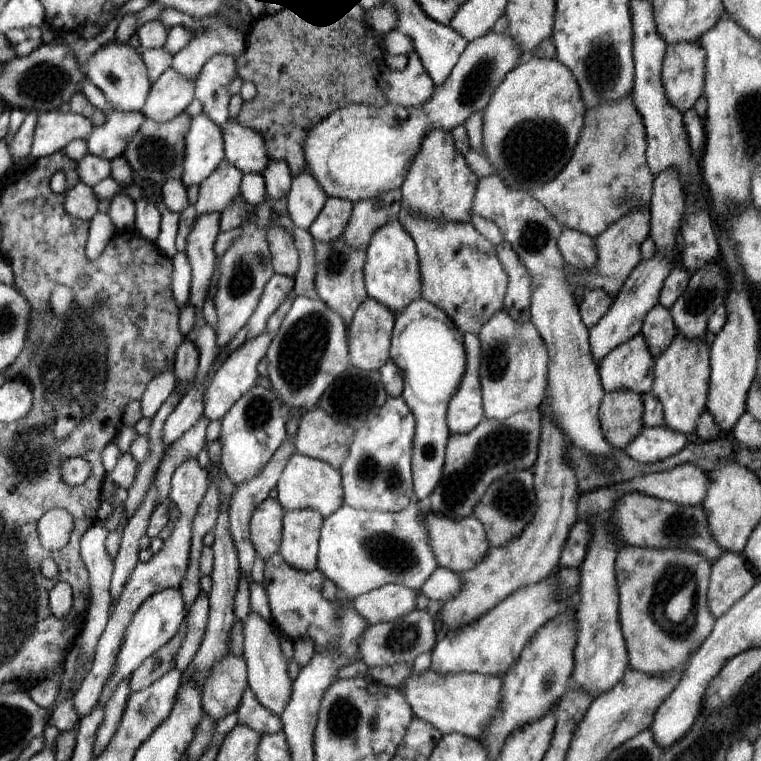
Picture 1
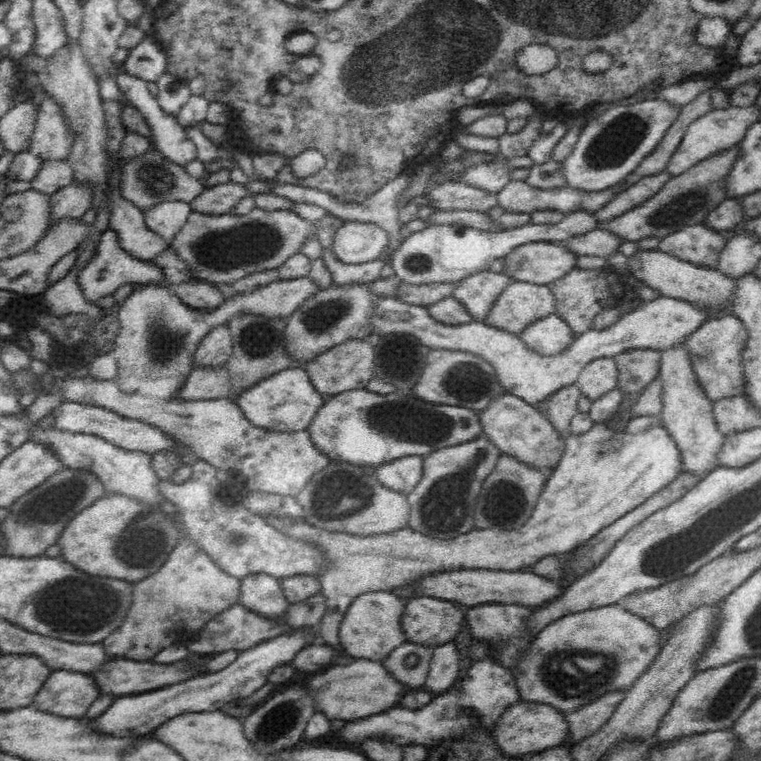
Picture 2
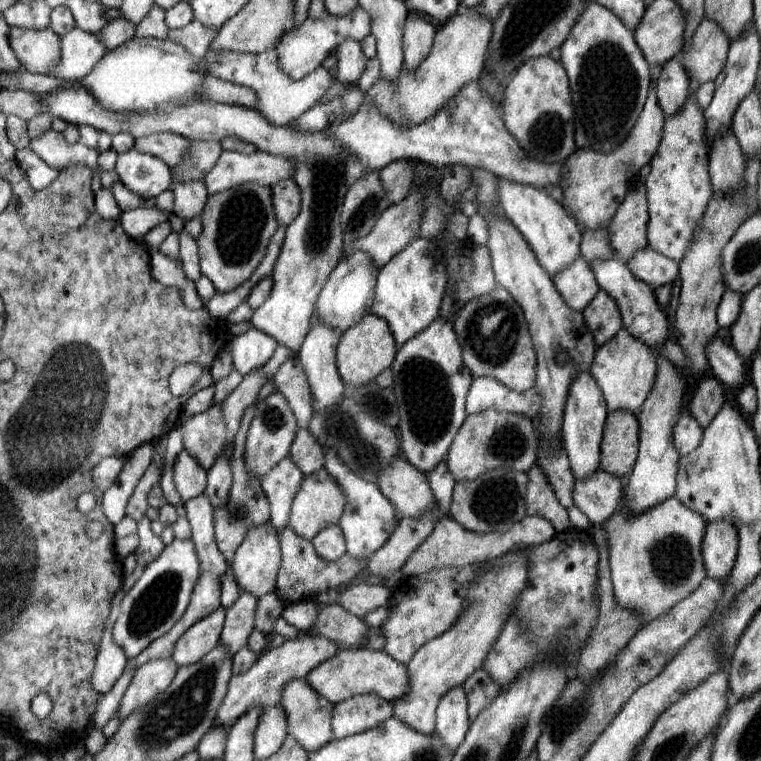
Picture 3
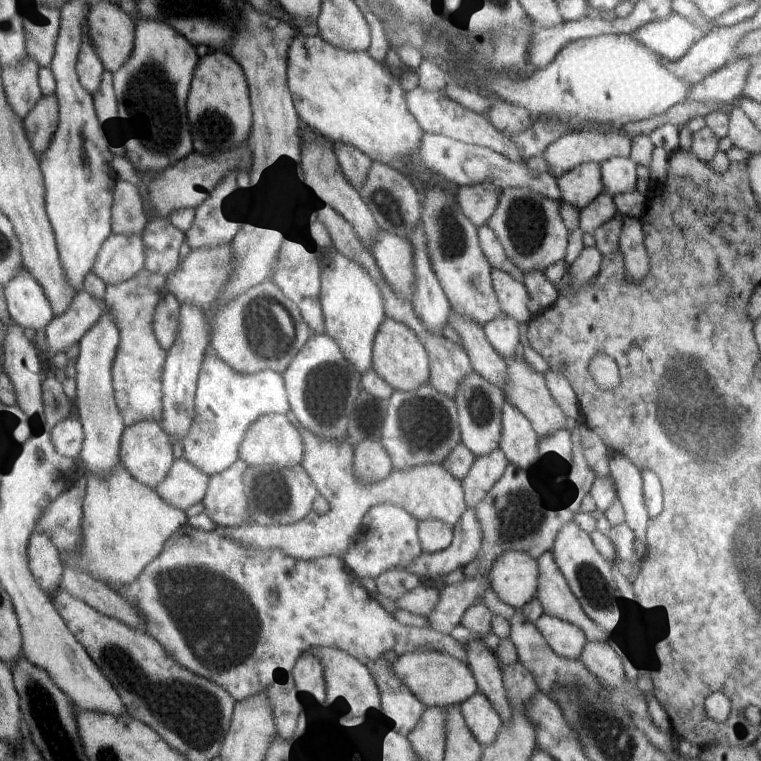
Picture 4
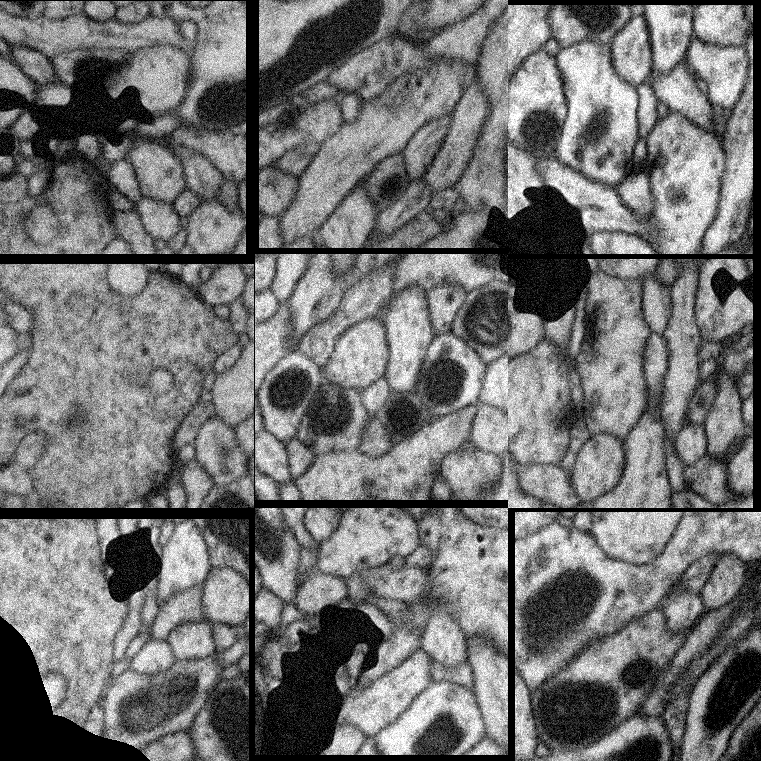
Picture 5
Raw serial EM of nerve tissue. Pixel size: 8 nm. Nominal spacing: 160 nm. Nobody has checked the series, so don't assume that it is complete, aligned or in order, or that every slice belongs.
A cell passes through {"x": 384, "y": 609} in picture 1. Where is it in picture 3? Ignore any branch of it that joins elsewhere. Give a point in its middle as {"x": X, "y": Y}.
{"x": 359, "y": 600}

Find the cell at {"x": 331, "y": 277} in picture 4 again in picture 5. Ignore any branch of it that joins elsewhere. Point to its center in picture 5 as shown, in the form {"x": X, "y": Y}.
{"x": 409, "y": 325}

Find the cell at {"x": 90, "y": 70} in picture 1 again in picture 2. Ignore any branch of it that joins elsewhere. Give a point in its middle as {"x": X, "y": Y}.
{"x": 51, "y": 141}

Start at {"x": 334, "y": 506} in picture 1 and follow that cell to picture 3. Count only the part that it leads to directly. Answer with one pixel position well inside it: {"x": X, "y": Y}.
{"x": 283, "y": 484}

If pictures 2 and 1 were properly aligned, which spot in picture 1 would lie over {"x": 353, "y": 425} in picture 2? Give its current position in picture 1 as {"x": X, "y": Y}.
{"x": 425, "y": 354}

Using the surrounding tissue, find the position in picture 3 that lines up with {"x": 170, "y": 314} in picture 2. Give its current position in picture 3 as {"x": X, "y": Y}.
{"x": 313, "y": 171}

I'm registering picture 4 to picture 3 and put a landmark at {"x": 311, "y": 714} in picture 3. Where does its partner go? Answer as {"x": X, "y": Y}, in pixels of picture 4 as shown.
{"x": 449, "y": 714}

